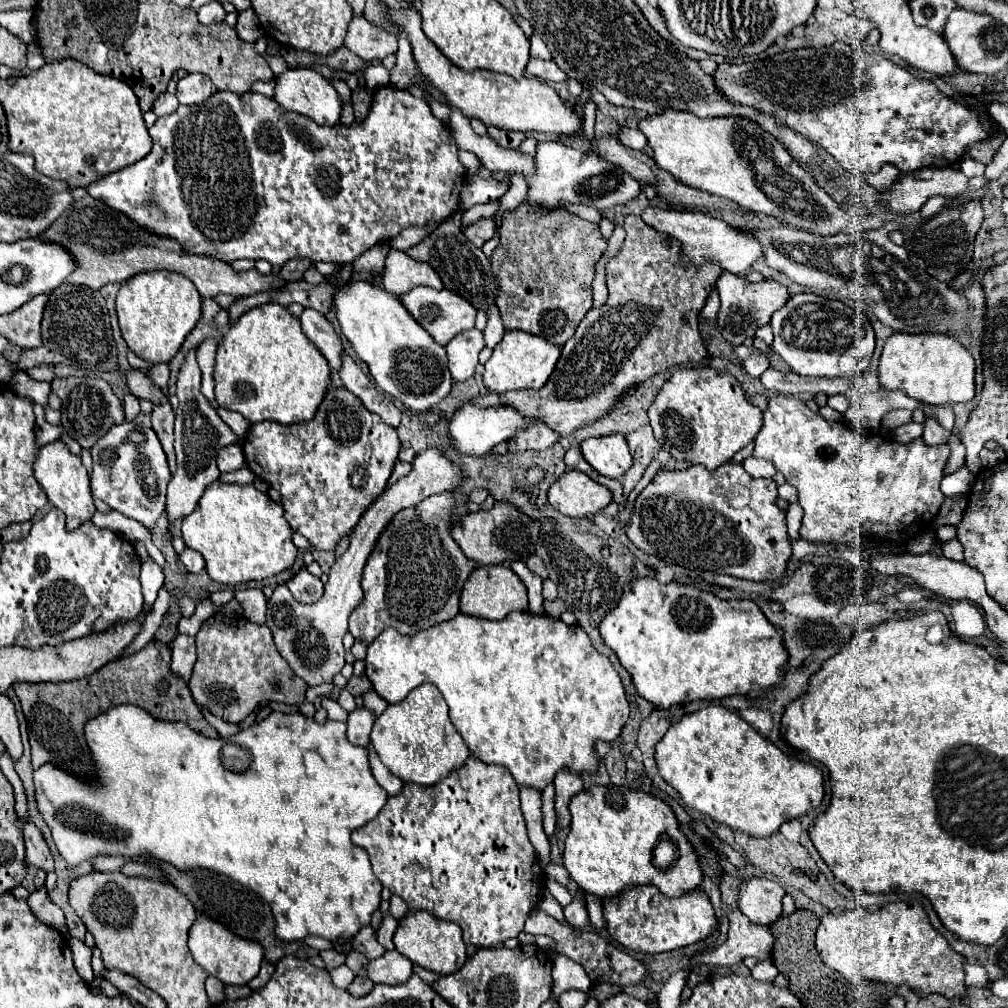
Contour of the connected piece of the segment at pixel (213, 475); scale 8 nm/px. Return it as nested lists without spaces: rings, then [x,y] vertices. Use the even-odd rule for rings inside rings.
[[[190,350],[186,356],[186,364],[182,364],[182,372],[178,374],[176,394],[180,398],[180,406],[176,408],[176,424],[174,424],[174,450],[178,468],[168,484],[166,494],[166,518],[168,518],[168,530],[166,536],[170,538],[170,526],[176,518],[184,518],[198,506],[198,500],[202,498],[208,484],[218,480],[218,466],[214,464],[214,452],[218,448],[224,448],[226,444],[240,444],[240,438],[222,422],[218,412],[212,408],[212,404],[202,396],[200,392],[200,368],[196,364],[196,352]],[[200,420],[206,420],[208,430],[206,434],[200,432]]]

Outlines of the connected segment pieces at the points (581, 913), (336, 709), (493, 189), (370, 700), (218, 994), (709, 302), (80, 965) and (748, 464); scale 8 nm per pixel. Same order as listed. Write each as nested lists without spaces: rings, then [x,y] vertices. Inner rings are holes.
[[[574,898],[568,906],[564,906],[564,916],[566,916],[566,920],[568,920],[572,926],[578,926],[578,928],[590,924],[586,906],[584,906],[578,898]]]
[[[321,697],[321,705],[327,711],[327,717],[329,719],[347,722],[349,713],[337,701],[327,697]]]
[[[506,174],[504,180],[498,182],[498,180],[486,180],[480,176],[466,176],[462,192],[460,192],[460,206],[468,210],[474,204],[486,204],[486,202],[500,200],[510,188],[510,178],[512,174]]]
[[[370,690],[370,692],[366,692],[366,694],[364,694],[364,706],[366,706],[366,708],[370,708],[370,710],[374,710],[374,712],[376,712],[376,716],[378,716],[380,712],[384,712],[384,710],[386,710],[388,702],[386,702],[386,700],[382,700],[374,690]]]
[[[208,976],[208,980],[206,980],[206,992],[208,992],[212,1004],[218,1004],[218,1002],[224,1000],[224,984],[218,978],[214,978],[214,976]]]
[[[716,288],[708,294],[708,298],[706,298],[706,306],[702,308],[702,316],[706,316],[706,320],[714,320],[716,318],[716,314],[718,314],[718,308],[720,308],[720,298],[718,298],[718,292],[716,292]]]
[[[76,938],[70,940],[70,949],[74,966],[78,968],[78,974],[80,974],[86,982],[90,982],[90,980],[94,978],[91,965],[92,950],[90,950],[82,940]]]
[[[756,456],[746,458],[746,460],[742,462],[742,466],[744,466],[744,470],[746,470],[750,476],[754,476],[754,478],[772,478],[772,476],[776,474],[774,464],[770,464],[768,460],[760,460],[760,458],[756,458]]]

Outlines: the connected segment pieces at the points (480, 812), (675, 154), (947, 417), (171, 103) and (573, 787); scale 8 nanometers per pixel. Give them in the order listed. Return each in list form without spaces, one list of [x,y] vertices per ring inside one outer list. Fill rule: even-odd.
[[[474,756],[438,784],[420,786],[406,782],[402,792],[392,796],[374,820],[352,832],[352,842],[368,852],[376,878],[392,894],[400,896],[410,912],[426,910],[440,920],[458,924],[464,942],[476,948],[494,948],[518,936],[546,884],[546,874],[526,834],[518,786],[512,774],[500,764],[486,764]]]
[[[664,112],[642,120],[640,130],[646,134],[648,144],[654,148],[656,164],[690,188],[698,188],[712,196],[726,198],[746,208],[748,212],[772,216],[778,222],[788,224],[790,228],[804,230],[816,236],[834,236],[836,232],[844,232],[846,228],[850,228],[850,214],[846,214],[846,210],[838,202],[834,202],[802,166],[790,160],[790,154],[786,152],[786,148],[778,144],[778,140],[770,138],[768,132],[762,132],[762,128],[758,128],[758,124],[750,120],[742,118],[698,120],[698,116],[690,112]]]
[[[924,406],[924,412],[934,412],[934,418],[942,424],[942,428],[952,430],[954,424],[954,412],[950,406]]]
[[[164,92],[162,96],[158,96],[156,98],[156,102],[154,102],[154,114],[156,116],[168,116],[168,114],[172,114],[172,112],[176,112],[176,108],[178,108],[178,98],[174,96],[174,94],[168,94],[168,92]]]
[[[558,772],[554,778],[554,788],[556,788],[556,824],[558,828],[570,826],[570,810],[568,802],[572,796],[582,792],[582,778],[574,772]]]

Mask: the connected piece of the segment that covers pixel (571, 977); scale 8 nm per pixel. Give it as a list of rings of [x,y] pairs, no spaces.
[[[558,954],[554,958],[552,978],[554,978],[552,998],[558,998],[566,990],[582,990],[582,992],[588,992],[590,986],[592,986],[592,982],[586,976],[586,972],[582,972],[582,966],[576,964],[574,960],[562,956],[562,954]]]

